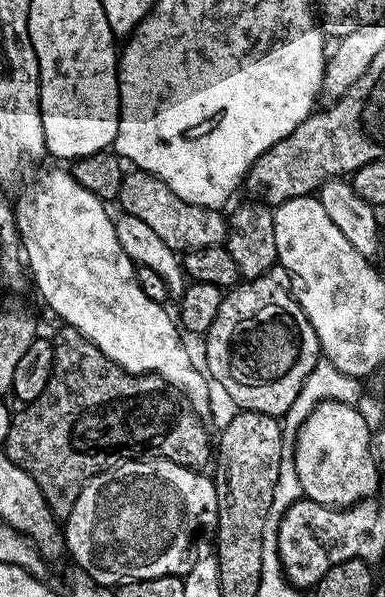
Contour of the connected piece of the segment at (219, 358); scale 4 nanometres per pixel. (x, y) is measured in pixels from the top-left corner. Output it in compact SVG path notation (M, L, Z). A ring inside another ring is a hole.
M276 265L269 272L228 289L217 312L217 320L207 329L208 375L236 402L239 410L252 410L262 414L282 416L301 392L302 385L321 359L317 332L299 306L298 297L293 293L293 279L284 266Z

